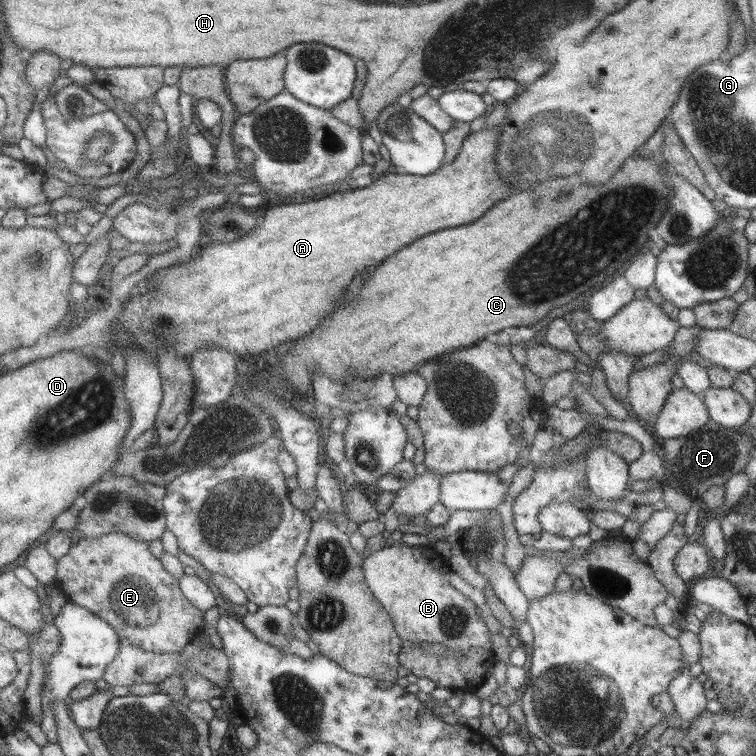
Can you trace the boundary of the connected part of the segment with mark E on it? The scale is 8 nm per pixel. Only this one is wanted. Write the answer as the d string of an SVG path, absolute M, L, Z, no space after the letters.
M107 532L107 534L101 534L97 538L80 538L77 544L72 545L69 551L61 558L56 559L56 576L55 583L56 587L61 590L65 598L77 606L86 608L89 612L92 612L95 616L98 616L101 620L104 620L107 624L111 625L113 631L117 635L121 644L129 644L137 648L141 648L145 652L155 652L155 654L171 654L171 652L179 652L185 644L191 642L191 638L195 636L197 632L200 632L203 624L203 611L191 606L189 601L185 599L181 589L179 589L178 579L171 576L162 566L161 561L158 558L154 558L149 551L149 546L147 542L142 542L143 540L135 540L135 538L129 538L127 534L123 532Z

